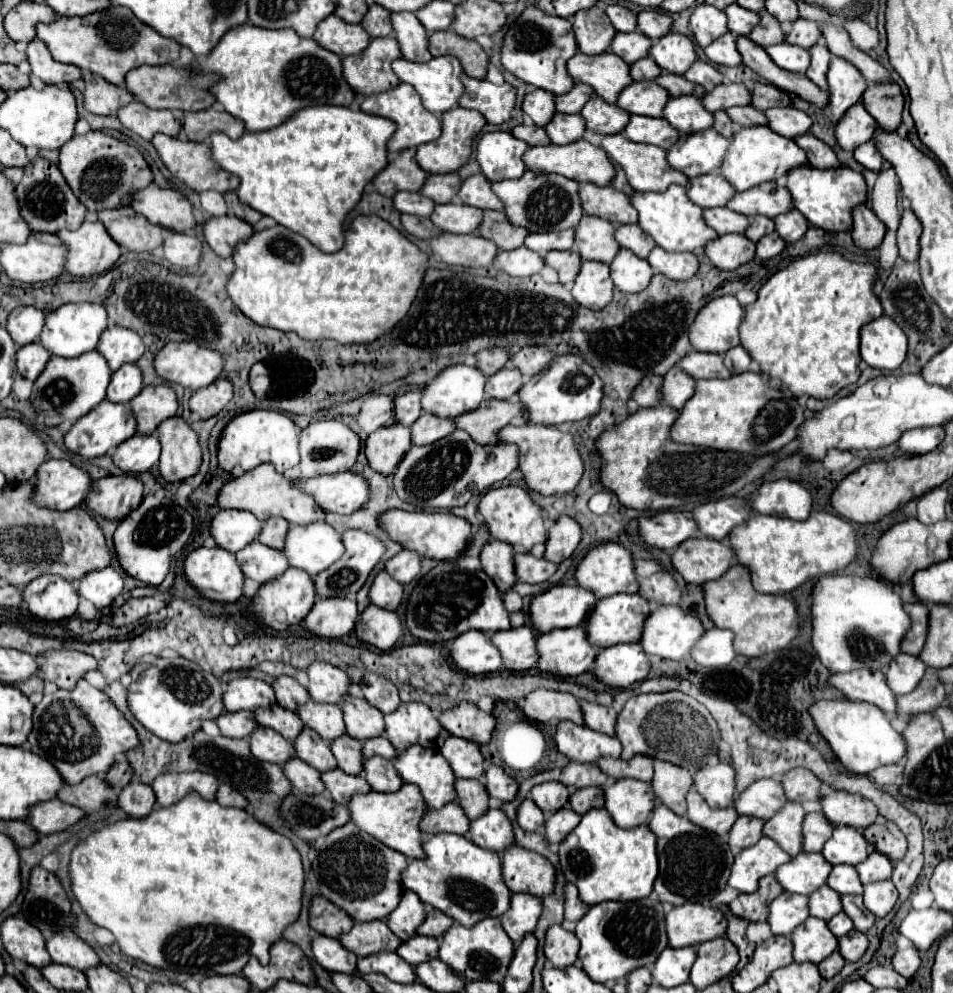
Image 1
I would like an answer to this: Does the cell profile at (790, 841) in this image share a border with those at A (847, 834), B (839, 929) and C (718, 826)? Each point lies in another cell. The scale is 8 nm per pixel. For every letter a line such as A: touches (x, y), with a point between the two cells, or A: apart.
A: apart
B: apart
C: apart

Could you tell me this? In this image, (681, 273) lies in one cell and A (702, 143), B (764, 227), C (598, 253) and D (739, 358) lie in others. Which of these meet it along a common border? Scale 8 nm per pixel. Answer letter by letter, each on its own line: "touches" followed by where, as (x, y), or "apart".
A: apart
B: apart
C: apart
D: apart

